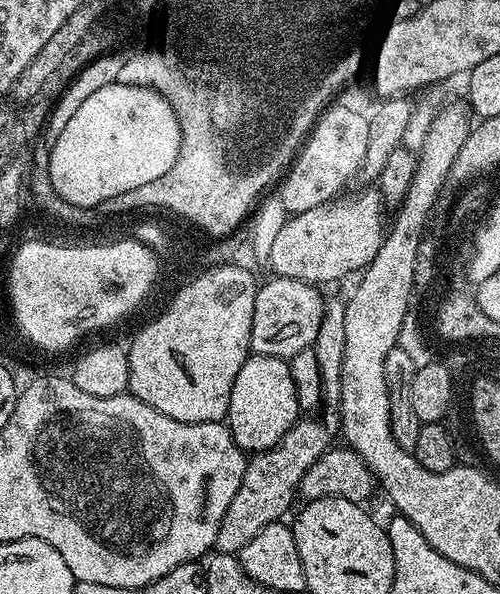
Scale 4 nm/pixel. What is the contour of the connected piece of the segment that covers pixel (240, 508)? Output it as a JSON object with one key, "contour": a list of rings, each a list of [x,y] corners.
{"contour":[[[302,416],[298,421],[290,427],[290,431],[283,436],[282,441],[270,450],[257,451],[247,461],[246,471],[244,472],[244,480],[240,480],[240,488],[236,488],[236,496],[232,496],[232,504],[228,504],[228,512],[224,512],[224,520],[220,524],[220,532],[216,532],[216,540],[214,541],[214,550],[220,554],[237,555],[238,551],[244,548],[244,544],[248,544],[248,540],[252,540],[252,536],[259,534],[264,528],[268,528],[268,524],[285,519],[286,513],[290,510],[294,498],[298,494],[298,485],[304,476],[304,472],[308,472],[308,468],[312,468],[312,464],[319,458],[323,452],[331,449],[330,442],[330,426],[320,419],[314,418],[318,416]]]}

